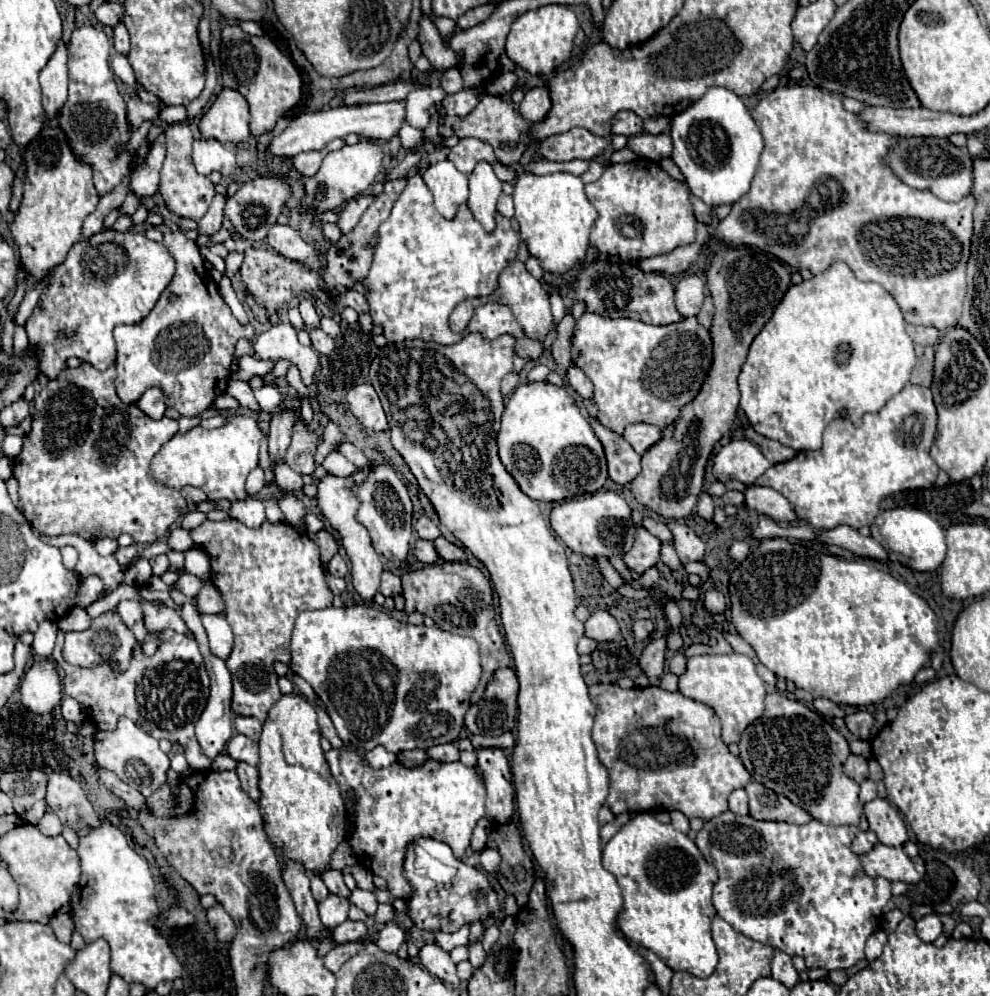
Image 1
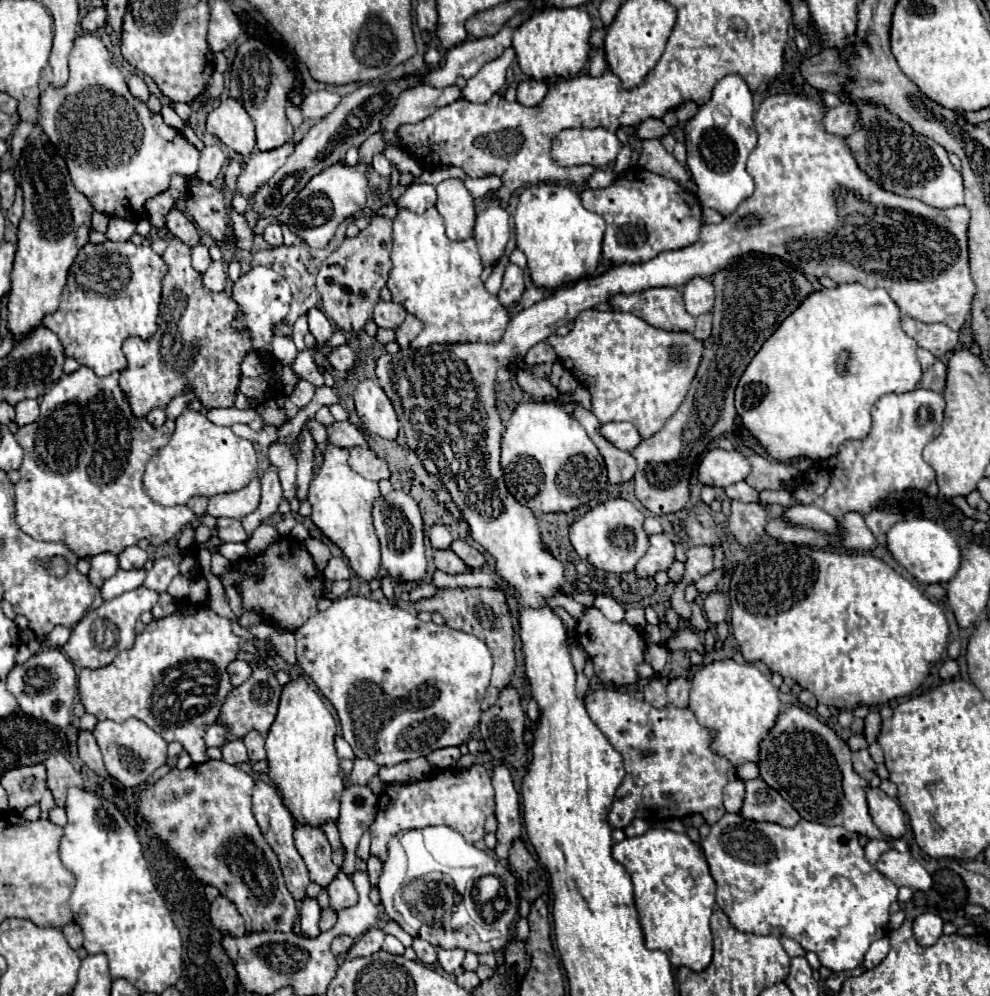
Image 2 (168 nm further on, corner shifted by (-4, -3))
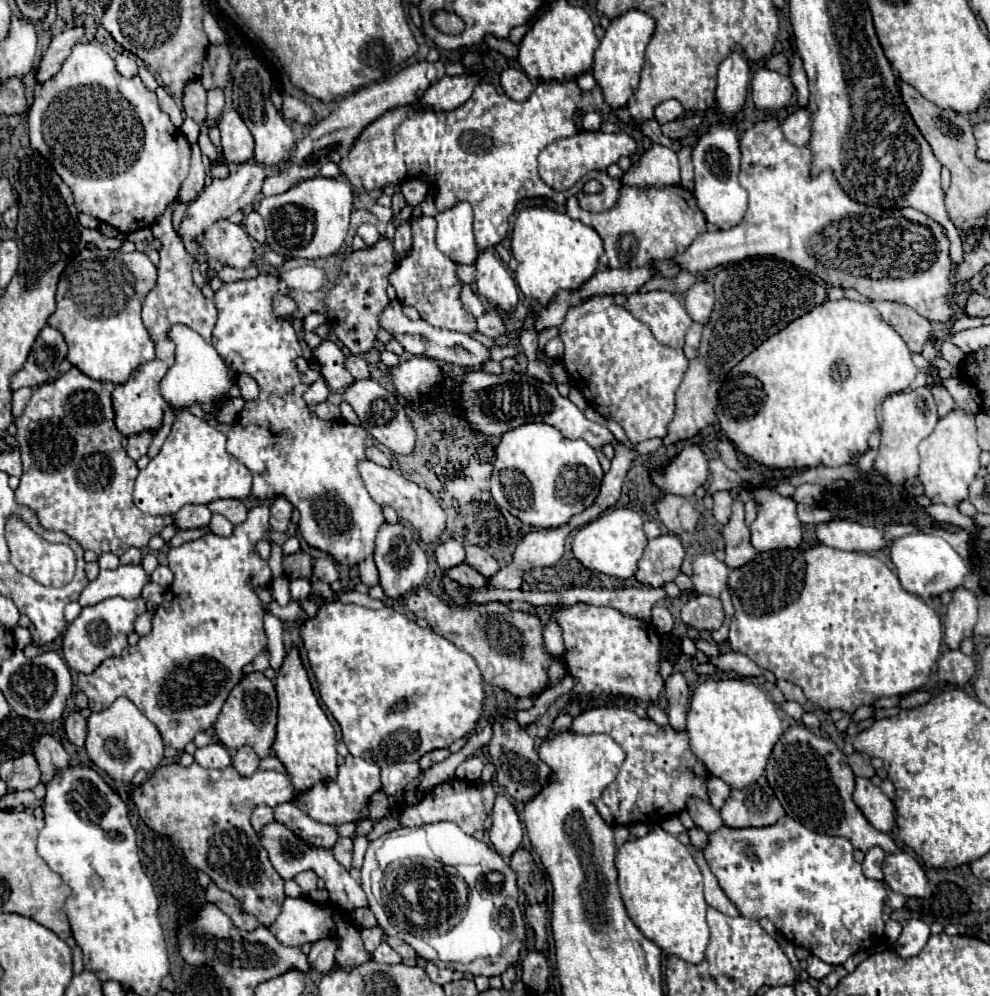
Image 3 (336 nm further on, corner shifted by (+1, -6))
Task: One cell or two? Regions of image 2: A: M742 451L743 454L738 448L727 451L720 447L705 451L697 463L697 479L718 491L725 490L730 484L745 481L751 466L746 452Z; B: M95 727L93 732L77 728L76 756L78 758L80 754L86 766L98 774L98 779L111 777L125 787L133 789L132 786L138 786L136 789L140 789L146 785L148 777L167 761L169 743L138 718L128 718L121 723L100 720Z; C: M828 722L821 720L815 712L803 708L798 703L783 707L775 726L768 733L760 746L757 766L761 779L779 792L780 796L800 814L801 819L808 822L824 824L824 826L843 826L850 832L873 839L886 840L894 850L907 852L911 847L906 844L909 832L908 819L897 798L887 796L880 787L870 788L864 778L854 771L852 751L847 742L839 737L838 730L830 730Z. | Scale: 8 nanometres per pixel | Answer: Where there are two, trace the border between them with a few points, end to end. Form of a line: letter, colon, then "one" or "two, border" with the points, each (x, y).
A: one
B: two, border (93, 732), (103, 766), (109, 776)
C: two, border (867, 786), (865, 799), (873, 823), (885, 835), (905, 838)

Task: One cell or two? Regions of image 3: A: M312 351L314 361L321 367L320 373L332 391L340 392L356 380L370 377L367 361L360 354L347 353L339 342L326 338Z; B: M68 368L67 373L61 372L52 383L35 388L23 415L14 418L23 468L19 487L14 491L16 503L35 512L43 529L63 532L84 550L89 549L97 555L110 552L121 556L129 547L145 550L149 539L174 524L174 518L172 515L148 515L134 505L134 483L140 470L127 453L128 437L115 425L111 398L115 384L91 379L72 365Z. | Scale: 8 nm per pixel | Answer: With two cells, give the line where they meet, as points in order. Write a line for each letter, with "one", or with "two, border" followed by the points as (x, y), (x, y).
A: two, border (347, 353), (342, 361), (342, 365), (355, 380)
B: one

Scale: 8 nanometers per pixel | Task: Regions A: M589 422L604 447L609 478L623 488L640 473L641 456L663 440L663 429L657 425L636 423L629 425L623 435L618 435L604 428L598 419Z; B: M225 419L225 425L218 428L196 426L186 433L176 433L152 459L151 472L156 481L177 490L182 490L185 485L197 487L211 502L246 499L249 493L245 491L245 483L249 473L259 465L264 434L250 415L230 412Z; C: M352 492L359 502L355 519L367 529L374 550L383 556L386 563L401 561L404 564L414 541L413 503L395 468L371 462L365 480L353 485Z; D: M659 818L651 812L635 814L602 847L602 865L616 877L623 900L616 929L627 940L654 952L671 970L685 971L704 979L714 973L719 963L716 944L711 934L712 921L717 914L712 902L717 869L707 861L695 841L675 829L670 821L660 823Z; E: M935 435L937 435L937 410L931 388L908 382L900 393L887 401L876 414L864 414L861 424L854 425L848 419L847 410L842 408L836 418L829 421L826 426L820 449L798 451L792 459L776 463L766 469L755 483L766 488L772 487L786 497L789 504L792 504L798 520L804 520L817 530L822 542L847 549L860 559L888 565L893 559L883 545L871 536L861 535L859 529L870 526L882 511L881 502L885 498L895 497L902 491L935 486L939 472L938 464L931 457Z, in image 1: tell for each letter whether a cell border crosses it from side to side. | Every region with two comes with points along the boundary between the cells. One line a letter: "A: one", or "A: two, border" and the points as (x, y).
A: two, border (623, 435), (623, 438), (641, 455)
B: one
C: one
D: one
E: two, border (858, 530), (847, 524), (841, 524), (819, 533)

